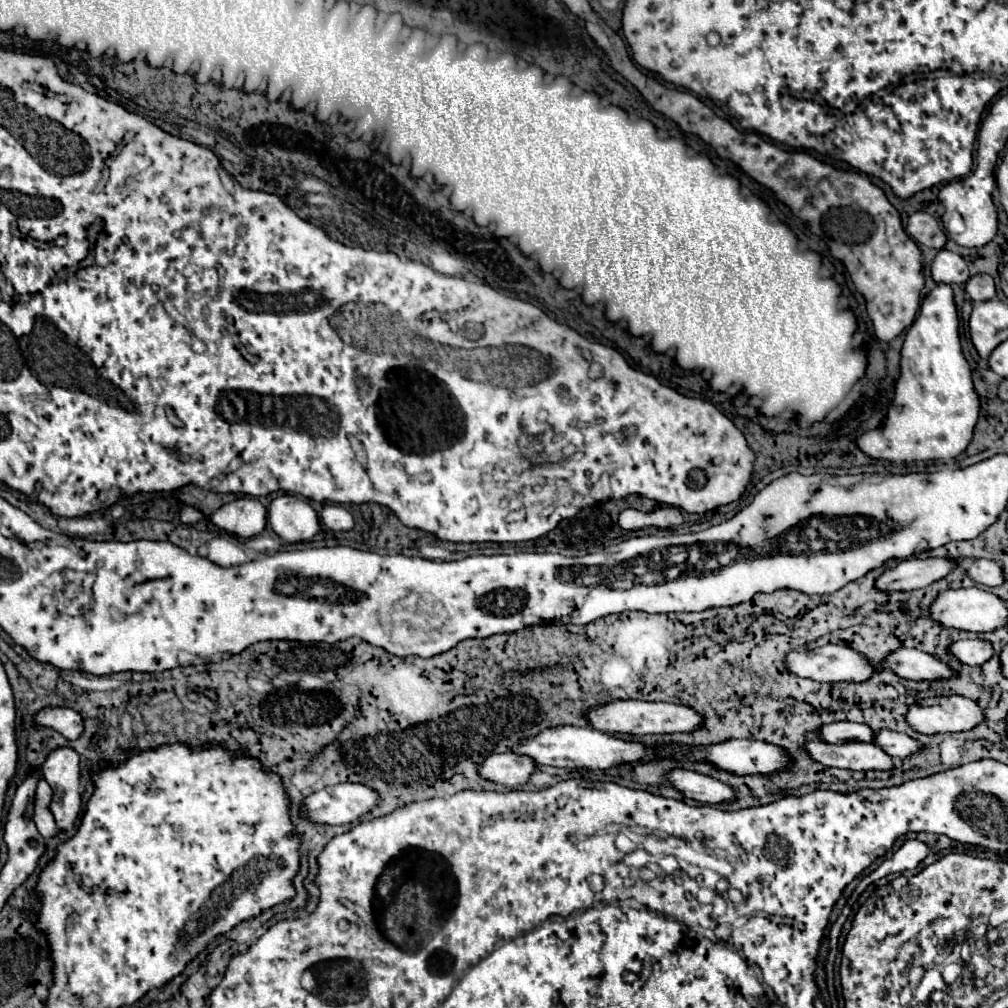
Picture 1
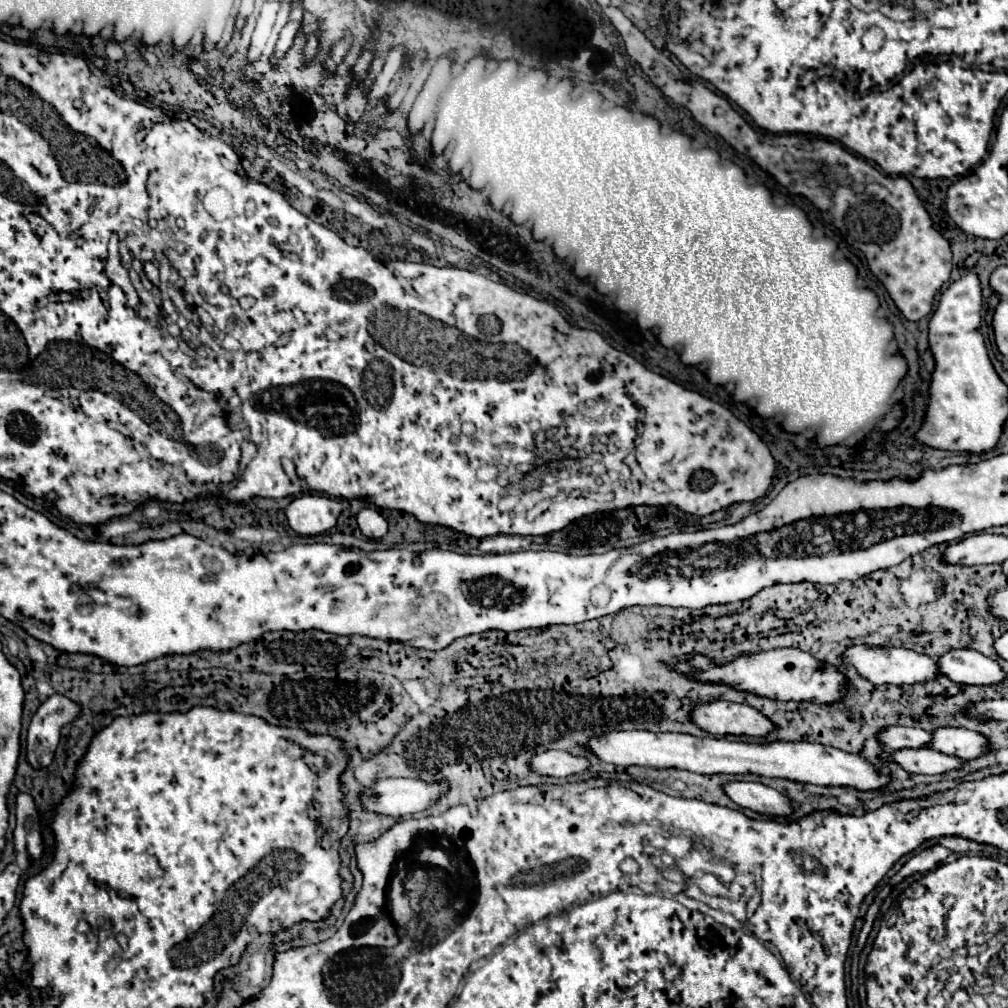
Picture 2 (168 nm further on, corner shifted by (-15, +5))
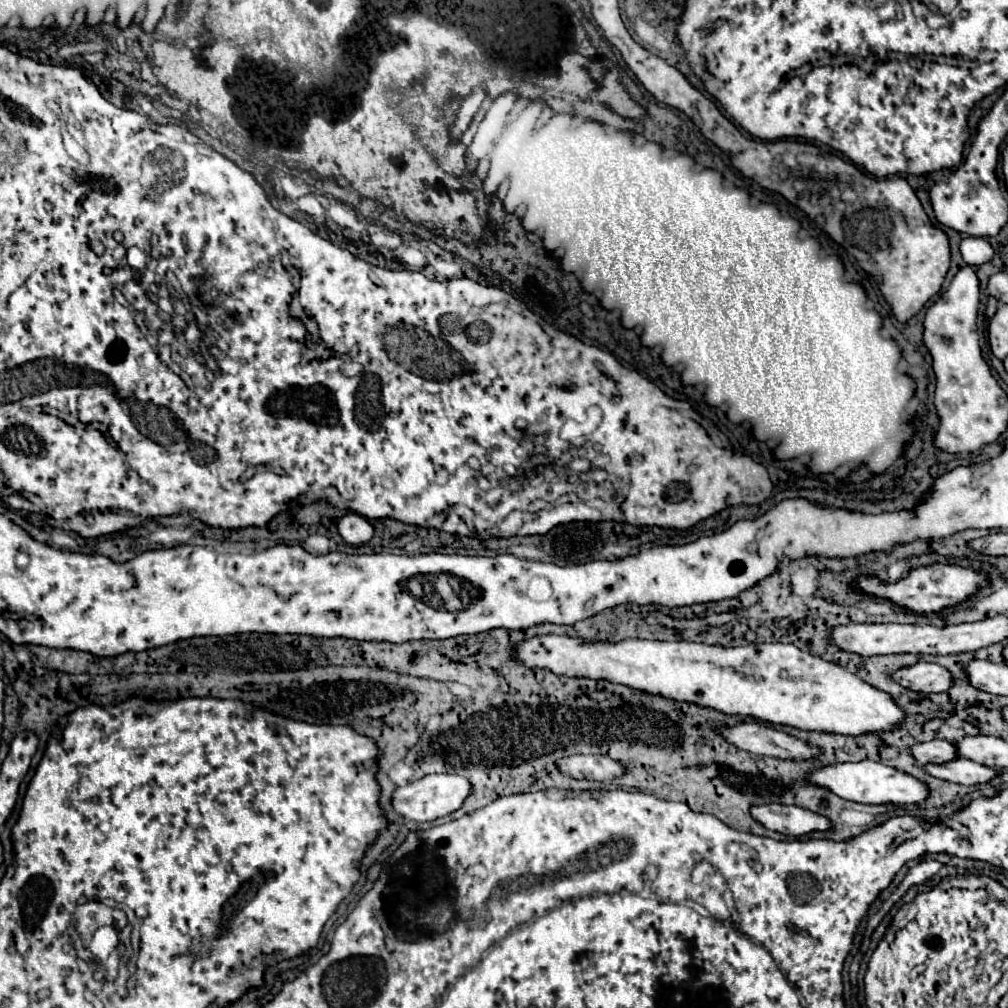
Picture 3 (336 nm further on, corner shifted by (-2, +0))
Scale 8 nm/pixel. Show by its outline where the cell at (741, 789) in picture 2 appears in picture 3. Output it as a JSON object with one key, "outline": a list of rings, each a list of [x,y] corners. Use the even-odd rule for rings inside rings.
{"outline":[[[782,803],[750,805],[750,815],[756,821],[760,821],[766,829],[784,835],[806,835],[812,831],[830,829],[830,821],[826,817],[794,805],[782,805]]]}

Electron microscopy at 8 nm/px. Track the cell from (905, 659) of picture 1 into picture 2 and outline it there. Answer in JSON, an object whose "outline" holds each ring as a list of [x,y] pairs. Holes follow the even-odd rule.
{"outline":[[[953,650],[937,662],[941,674],[961,684],[999,684],[1007,678],[1007,672],[997,660],[991,660],[975,650]]]}

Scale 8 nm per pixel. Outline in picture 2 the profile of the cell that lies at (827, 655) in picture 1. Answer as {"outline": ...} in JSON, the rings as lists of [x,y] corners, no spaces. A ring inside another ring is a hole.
{"outline":[[[851,646],[845,652],[845,662],[851,664],[861,676],[873,684],[925,684],[939,676],[937,658],[917,654],[905,648],[873,648],[873,646]]]}

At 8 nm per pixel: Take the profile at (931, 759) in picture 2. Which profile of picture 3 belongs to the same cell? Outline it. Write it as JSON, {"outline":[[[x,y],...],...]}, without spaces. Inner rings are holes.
{"outline":[[[954,759],[954,761],[946,761],[942,765],[926,763],[922,769],[926,773],[930,773],[932,777],[946,779],[946,781],[952,781],[958,785],[982,785],[982,783],[988,783],[998,773],[986,765],[978,765],[968,759]]]}

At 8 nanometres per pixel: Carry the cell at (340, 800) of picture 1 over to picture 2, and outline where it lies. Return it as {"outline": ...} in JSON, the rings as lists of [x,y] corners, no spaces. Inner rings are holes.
{"outline":[[[385,778],[377,780],[373,788],[363,792],[363,806],[369,812],[399,818],[405,814],[425,812],[447,794],[447,788],[451,788],[447,780],[427,784],[411,778]]]}

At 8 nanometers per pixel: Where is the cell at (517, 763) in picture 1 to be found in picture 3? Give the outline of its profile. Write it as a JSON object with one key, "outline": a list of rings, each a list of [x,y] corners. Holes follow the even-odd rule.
{"outline":[[[570,755],[556,761],[562,775],[572,779],[592,779],[592,781],[612,781],[624,773],[624,767],[602,755]]]}

